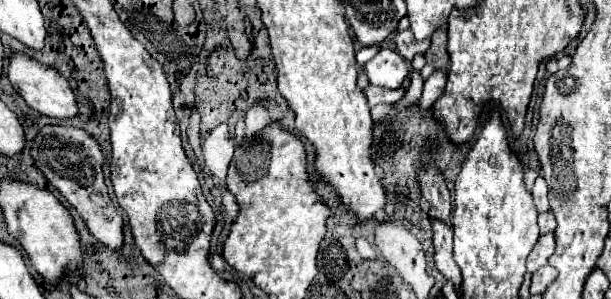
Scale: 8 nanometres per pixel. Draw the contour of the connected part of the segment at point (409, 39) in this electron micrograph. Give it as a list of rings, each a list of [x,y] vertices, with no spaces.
[[[405,29],[405,31],[397,33],[395,45],[397,45],[397,53],[401,53],[407,61],[413,61],[415,55],[423,55],[429,49],[429,39],[427,41],[415,41],[413,33],[409,29]]]

